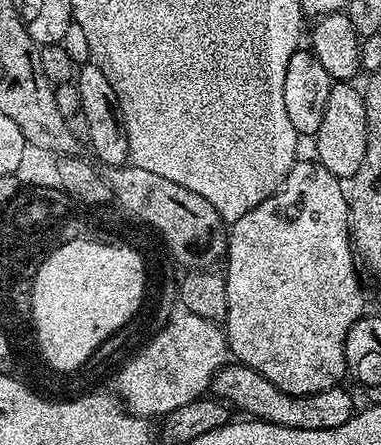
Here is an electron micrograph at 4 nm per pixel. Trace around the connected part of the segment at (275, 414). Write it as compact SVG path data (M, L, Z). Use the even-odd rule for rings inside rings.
M227 365L218 370L214 378L212 391L221 402L231 408L243 411L243 416L254 421L284 425L288 429L336 429L344 425L356 413L354 399L339 385L311 395L289 395L284 393L268 377L261 375L256 369L241 365Z

